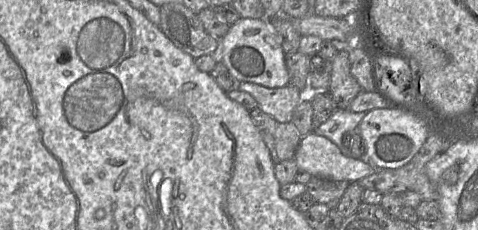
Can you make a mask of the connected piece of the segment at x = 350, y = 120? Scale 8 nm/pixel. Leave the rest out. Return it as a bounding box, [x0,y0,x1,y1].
[312,109,366,157]

